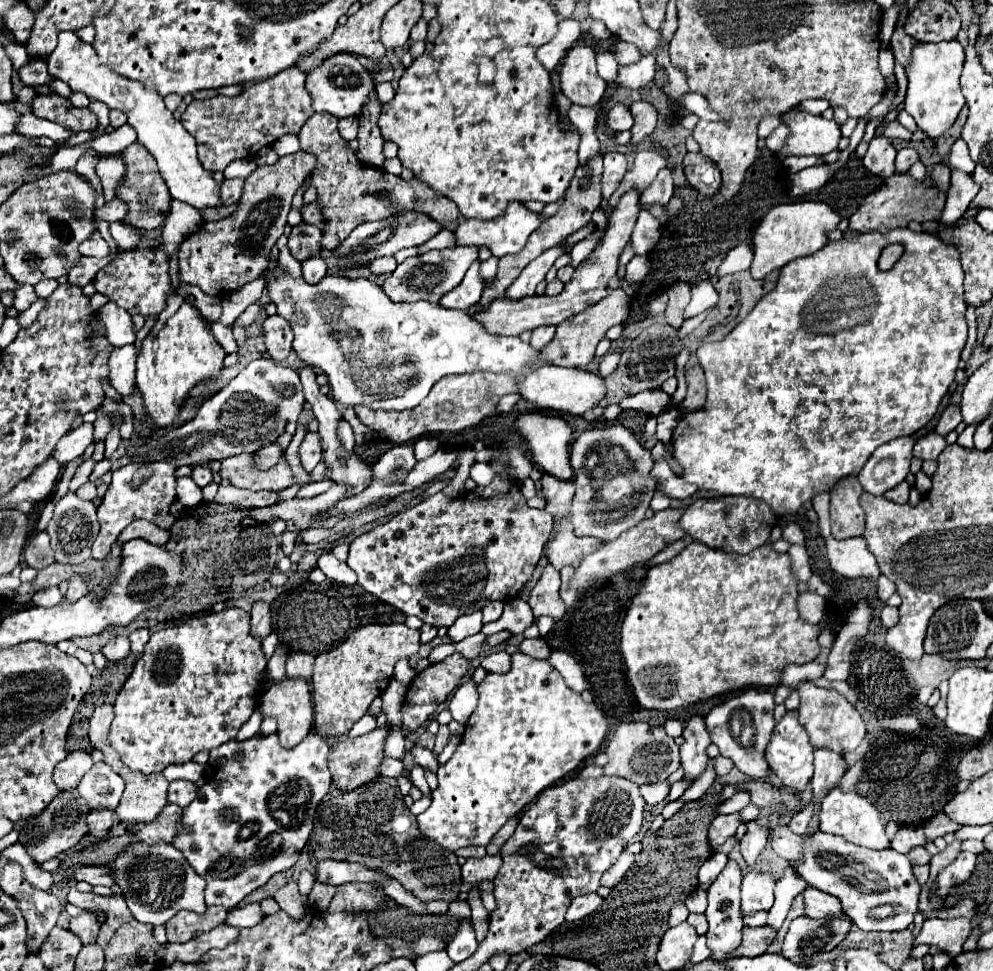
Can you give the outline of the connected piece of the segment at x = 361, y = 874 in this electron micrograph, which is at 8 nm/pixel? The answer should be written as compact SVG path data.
M325 860L325 862L317 864L315 878L317 878L317 882L339 886L339 884L347 884L347 882L373 883L373 880L383 880L385 874L359 866L355 862Z

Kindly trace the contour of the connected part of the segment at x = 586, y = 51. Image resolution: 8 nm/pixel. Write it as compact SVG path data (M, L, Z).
M585 44L573 46L561 66L561 90L579 106L597 106L607 90L595 66L595 52Z

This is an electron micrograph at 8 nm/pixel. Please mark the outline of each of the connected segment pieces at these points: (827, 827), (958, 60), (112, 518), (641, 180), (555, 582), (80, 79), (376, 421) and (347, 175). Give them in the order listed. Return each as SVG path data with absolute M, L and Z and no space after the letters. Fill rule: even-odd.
M831 790L823 802L821 802L821 810L819 810L819 830L827 832L827 834L837 834L841 838L845 838L847 842L865 846L865 848L889 848L889 840L885 836L885 826L879 820L879 812L875 810L875 806L871 802L867 802L867 798L859 796L857 792L841 792L841 790Z
M957 40L937 42L937 44L917 44L911 54L911 64L907 68L907 96L905 110L915 118L917 126L933 140L947 132L961 108L965 106L965 96L959 88L959 76L963 68L963 46Z
M167 462L157 464L157 468L153 470L153 474L147 480L143 480L141 486L133 486L133 480L131 480L131 476L135 472L135 464L127 464L123 468L113 470L113 480L111 480L111 484L109 484L109 488L107 488L107 492L105 492L99 508L97 508L101 530L99 530L97 540L93 542L91 556L95 560L103 560L109 554L109 550L115 544L117 536L125 530L125 526L129 522L133 522L137 518L145 518L149 522L155 522L155 520L159 520L161 516L165 516L169 512L169 504L177 496L175 494L175 480L177 478L173 474L175 468L177 468L175 464L167 464Z
M647 150L647 152L637 152L635 154L635 162L633 162L633 168L623 176L619 188L613 192L613 196L609 198L609 204L611 206L617 206L617 202L621 200L621 194L629 192L629 190L637 190L639 194L643 194L647 190L647 186L655 180L657 172L661 168L665 168L667 162L663 156L659 156L657 152L653 150Z
M547 564L529 596L529 606L535 616L545 614L545 616L551 616L553 620L563 618L563 614L567 613L568 608L559 596L559 586L561 586L559 570L555 570L553 566Z
M75 32L59 34L59 44L49 54L47 66L49 66L49 74L53 74L53 78L67 82L73 92L83 92L89 96L89 100L105 102L109 108L117 108L127 114L129 126L133 126L137 132L137 142L145 146L149 154L157 160L159 172L175 200L187 202L193 208L221 206L219 184L213 180L211 172L201 166L193 136L181 126L181 122L173 116L173 112L167 110L163 98L153 88L147 88L143 82L117 76L107 66L99 64L93 46L83 42Z
M475 372L475 374L459 374L459 376L445 376L441 378L429 396L415 406L413 410L405 412L383 412L383 410L369 410L365 406L355 406L357 418L377 430L383 438L393 440L395 444L413 442L421 436L433 432L461 432L469 426L479 424L485 416L495 412L495 406L501 396L517 392L515 380L511 374L493 374L493 372Z
M313 114L299 132L301 150L315 154L317 164L313 170L313 186L317 188L317 202L327 220L321 246L333 250L335 242L345 240L355 226L369 220L385 220L401 212L419 212L433 218L437 224L455 224L459 220L457 204L439 196L433 198L429 186L417 178L403 180L399 176L387 174L383 170L365 166L357 162L355 154L347 148L347 140L343 140L337 132L337 118L333 114ZM425 188L425 190L411 190Z

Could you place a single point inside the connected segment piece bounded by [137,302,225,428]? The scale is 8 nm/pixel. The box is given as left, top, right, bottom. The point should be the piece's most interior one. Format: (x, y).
(171, 363)

